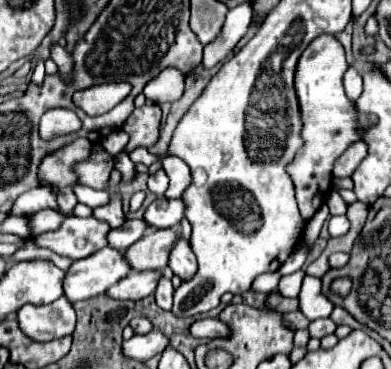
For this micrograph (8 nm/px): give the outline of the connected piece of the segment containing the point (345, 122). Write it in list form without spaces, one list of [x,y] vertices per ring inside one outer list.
[[[331,34],[317,36],[303,56],[299,58],[297,72],[295,72],[295,90],[301,102],[303,114],[303,138],[305,146],[297,160],[289,166],[289,174],[295,184],[295,198],[303,218],[311,218],[319,206],[325,202],[331,190],[331,170],[335,158],[355,140],[359,140],[359,132],[373,124],[373,118],[361,118],[355,114],[355,106],[349,102],[343,90],[343,74],[347,70],[345,50],[341,42]]]

